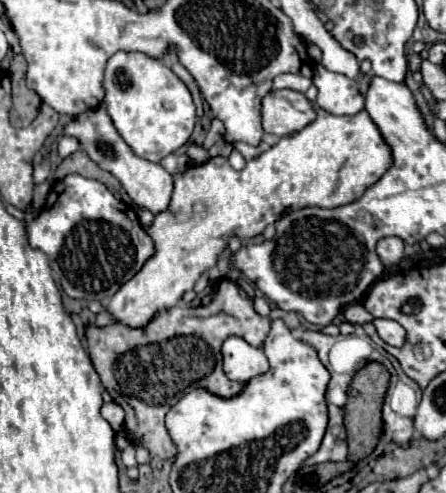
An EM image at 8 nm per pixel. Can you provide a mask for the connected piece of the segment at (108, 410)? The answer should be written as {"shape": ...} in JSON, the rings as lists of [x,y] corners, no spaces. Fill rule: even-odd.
{"shape":[[[113,401],[111,403],[105,403],[103,409],[101,409],[101,415],[107,419],[107,423],[115,431],[119,431],[123,427],[123,409],[117,403],[113,403]]]}

